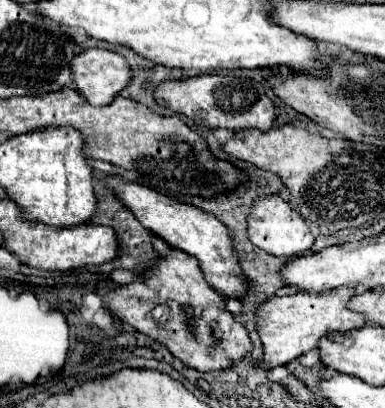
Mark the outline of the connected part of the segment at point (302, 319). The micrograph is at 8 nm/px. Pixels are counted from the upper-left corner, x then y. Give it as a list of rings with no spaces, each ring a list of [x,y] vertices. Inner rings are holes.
[[[341,286],[335,290],[309,294],[297,292],[291,296],[275,296],[257,308],[257,334],[263,344],[263,358],[259,360],[259,368],[275,368],[285,366],[287,362],[299,358],[307,350],[315,350],[317,342],[325,334],[343,334],[365,326],[365,318],[361,314],[351,312],[345,304],[355,294],[353,288]]]

